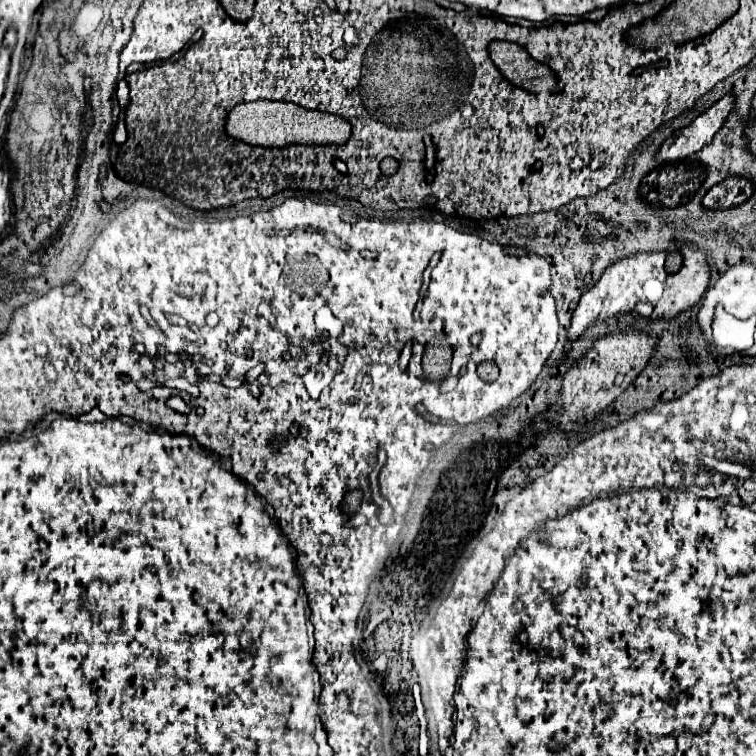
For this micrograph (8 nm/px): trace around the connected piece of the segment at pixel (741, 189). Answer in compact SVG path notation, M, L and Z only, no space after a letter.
M729 177L705 193L703 207L713 211L737 207L739 203L745 203L749 195L753 195L753 183L749 179Z

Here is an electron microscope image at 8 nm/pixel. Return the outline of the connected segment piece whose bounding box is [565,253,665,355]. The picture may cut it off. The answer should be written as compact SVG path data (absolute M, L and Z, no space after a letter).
M641 253L637 257L629 257L629 259L623 259L623 261L615 263L615 265L611 265L611 267L607 267L607 271L603 273L603 277L595 283L595 287L589 289L581 297L581 301L579 301L575 313L573 313L571 327L569 327L569 339L567 339L567 347L565 347L565 355L569 353L571 345L575 341L579 341L585 335L585 331L591 325L595 325L599 319L611 321L615 315L627 315L635 307L637 301L645 301L641 285L649 277L657 277L659 279L661 277L661 267L665 269L665 253L649 253L649 255Z

